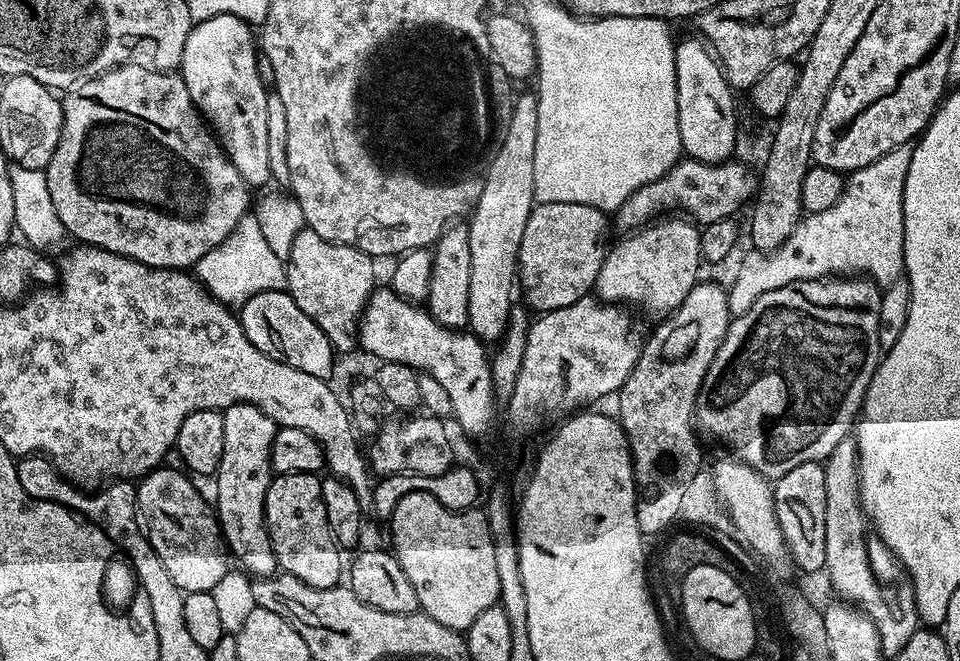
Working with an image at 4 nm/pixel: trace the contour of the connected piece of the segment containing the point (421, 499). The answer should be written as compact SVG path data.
M411 492L394 506L390 527L391 551L406 578L410 578L414 594L418 594L419 611L434 618L434 622L464 634L482 610L490 610L498 603L498 565L494 562L494 542L483 511L455 512L442 506L434 494Z

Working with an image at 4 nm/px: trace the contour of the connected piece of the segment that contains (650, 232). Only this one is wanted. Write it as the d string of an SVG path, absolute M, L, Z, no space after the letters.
M660 218L623 239L621 244L607 249L595 295L605 302L637 304L655 318L670 316L701 279L700 228L688 218Z

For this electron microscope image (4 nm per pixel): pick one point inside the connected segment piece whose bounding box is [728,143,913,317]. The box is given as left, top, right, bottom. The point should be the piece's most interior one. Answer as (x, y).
(863, 233)

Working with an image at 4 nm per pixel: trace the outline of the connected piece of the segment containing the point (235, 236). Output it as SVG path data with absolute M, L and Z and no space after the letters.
M254 214L243 216L231 234L194 265L194 275L214 299L229 306L242 305L254 298L254 294L285 291L288 286L285 261L270 250Z

